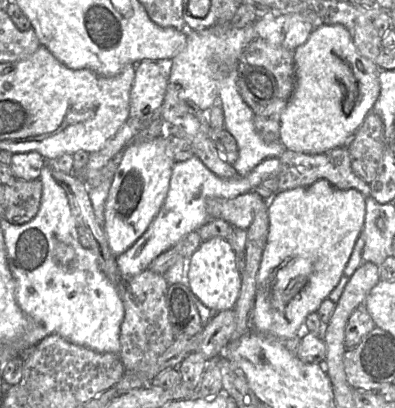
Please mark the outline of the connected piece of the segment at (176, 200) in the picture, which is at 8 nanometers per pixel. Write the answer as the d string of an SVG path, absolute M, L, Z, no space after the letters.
M197 156L176 162L172 169L167 196L146 231L124 253L116 257L117 266L125 277L133 277L148 269L150 264L159 255L172 248L186 235L198 231L212 218L207 209L207 200L210 198L233 199L255 189L265 178L278 175L280 160L270 158L258 164L247 176L236 175L230 179L220 178L210 171Z

